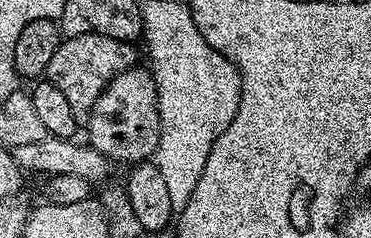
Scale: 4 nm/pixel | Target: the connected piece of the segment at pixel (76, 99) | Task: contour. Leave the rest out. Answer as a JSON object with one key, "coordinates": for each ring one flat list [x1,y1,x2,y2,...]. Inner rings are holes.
{"coordinates":[[83,34,62,39,59,50,47,62,44,79,50,80,57,87,58,97,71,105,75,110,75,118,79,122,88,121,89,112,95,106,99,94,121,72,134,67,138,63,134,45,128,40,116,40,110,36]]}

